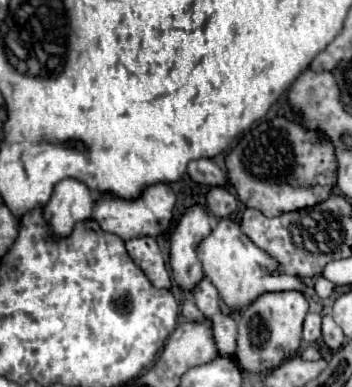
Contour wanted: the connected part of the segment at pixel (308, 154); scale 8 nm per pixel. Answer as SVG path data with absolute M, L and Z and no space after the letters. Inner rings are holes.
M274 117L250 127L226 157L232 187L246 207L276 217L288 211L324 203L336 187L336 149L320 129L306 129L286 117Z

